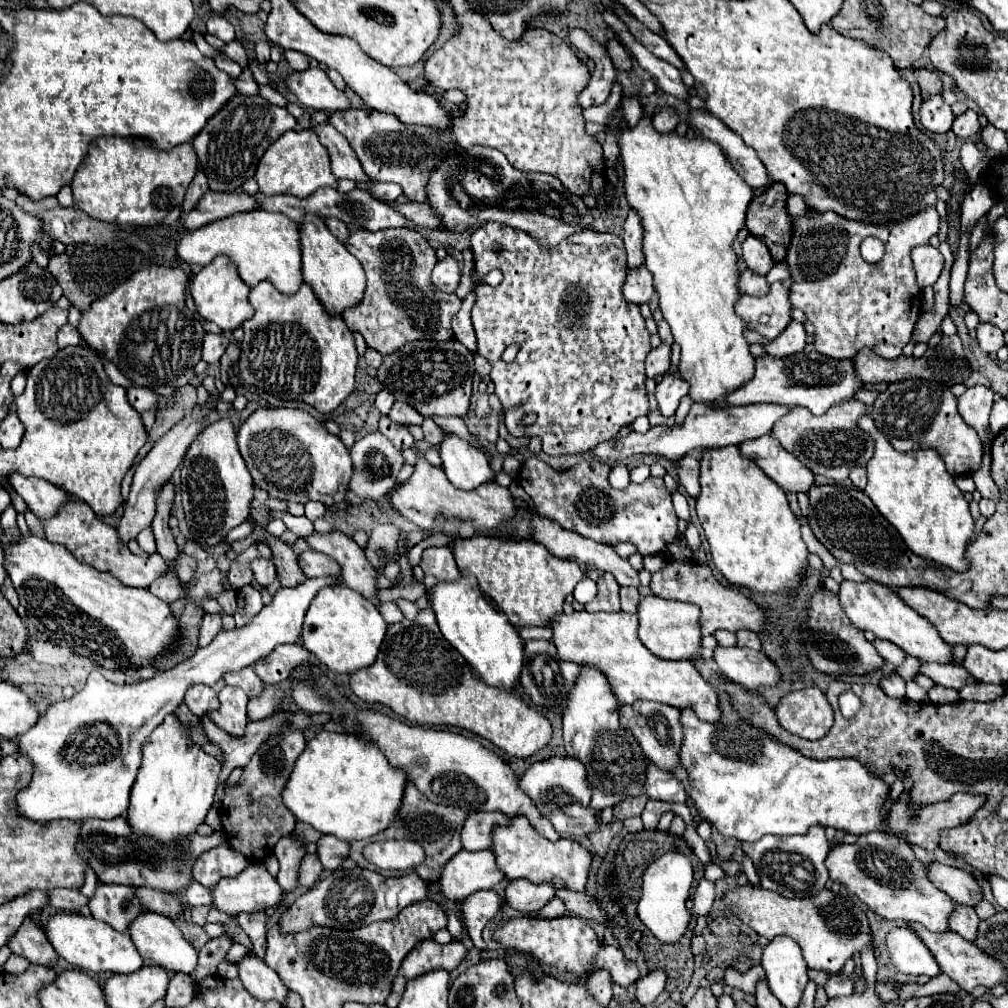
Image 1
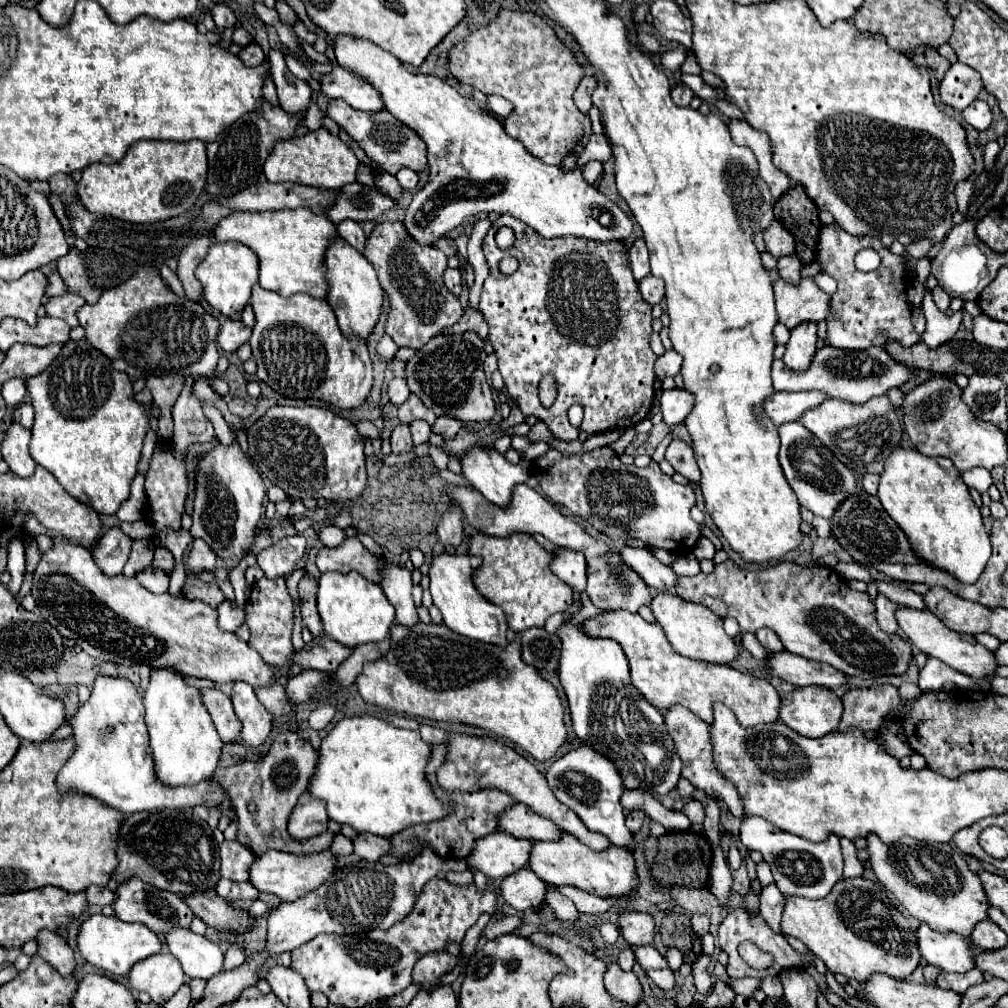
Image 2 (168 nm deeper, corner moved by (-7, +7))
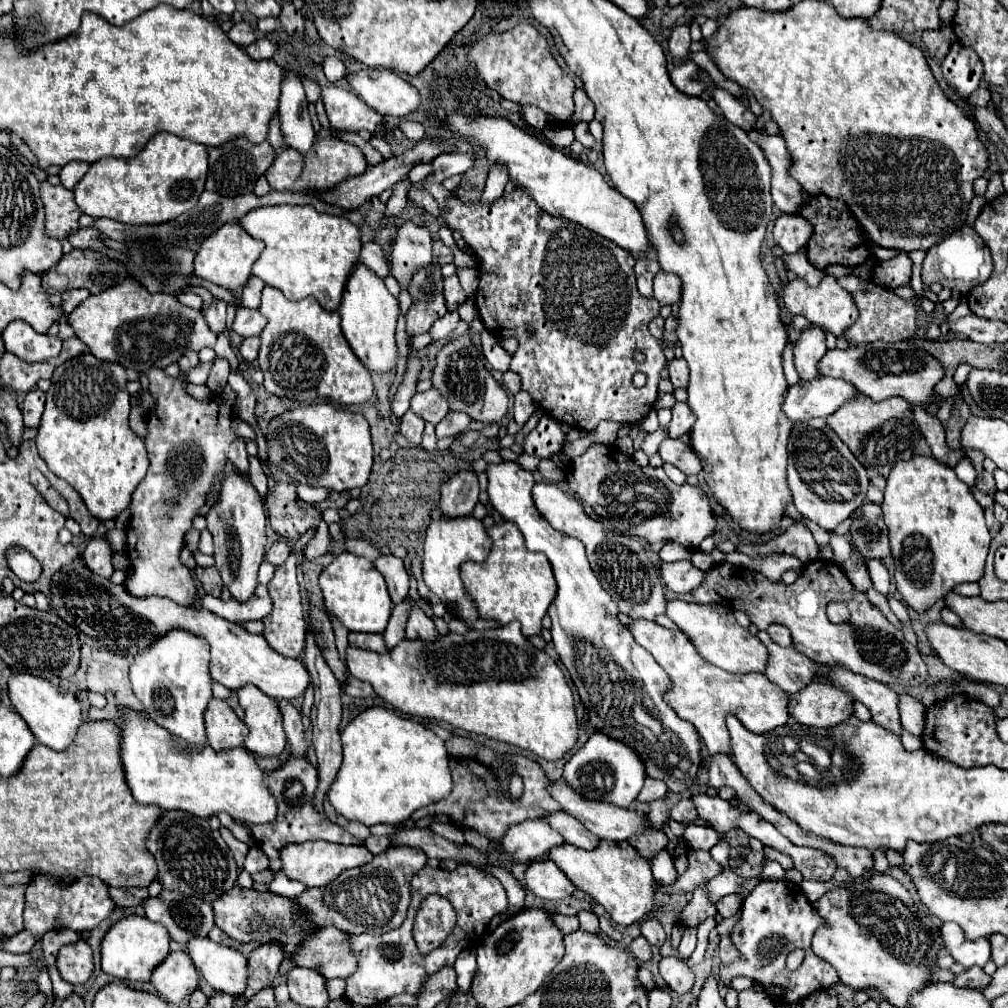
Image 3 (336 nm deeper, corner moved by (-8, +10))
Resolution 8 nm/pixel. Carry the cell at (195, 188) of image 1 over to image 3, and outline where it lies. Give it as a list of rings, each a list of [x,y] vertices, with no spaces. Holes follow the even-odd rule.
[[[214,299],[202,313],[213,332],[222,333],[226,329],[226,303],[222,299]]]

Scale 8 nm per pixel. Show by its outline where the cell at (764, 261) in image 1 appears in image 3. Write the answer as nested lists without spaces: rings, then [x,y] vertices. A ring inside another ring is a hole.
[[[780,215],[774,223],[774,241],[784,253],[796,253],[810,239],[810,225],[798,215]]]

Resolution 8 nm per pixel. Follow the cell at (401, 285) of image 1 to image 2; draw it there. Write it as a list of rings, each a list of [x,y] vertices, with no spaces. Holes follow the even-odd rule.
[[[381,222],[375,226],[365,244],[365,258],[379,274],[381,288],[389,294],[391,312],[387,318],[387,334],[401,348],[423,348],[443,328],[453,326],[463,308],[459,298],[449,294],[443,284],[443,272],[447,270],[447,256],[437,248],[421,248],[413,244],[401,222]]]

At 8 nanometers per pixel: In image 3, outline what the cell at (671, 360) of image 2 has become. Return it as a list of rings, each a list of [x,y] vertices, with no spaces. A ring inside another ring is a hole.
[[[672,359],[668,361],[668,375],[674,387],[686,387],[688,385],[688,365],[684,359]]]

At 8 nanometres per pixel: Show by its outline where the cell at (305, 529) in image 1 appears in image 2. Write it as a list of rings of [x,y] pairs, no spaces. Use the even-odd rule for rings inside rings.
[[[327,526],[319,532],[319,538],[325,546],[339,546],[347,536],[357,536],[357,532],[353,528],[347,528],[347,530],[341,530],[337,526]]]

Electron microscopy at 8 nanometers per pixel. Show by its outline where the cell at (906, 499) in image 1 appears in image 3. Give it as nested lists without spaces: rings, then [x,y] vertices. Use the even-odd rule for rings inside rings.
[[[914,455],[910,461],[898,461],[898,465],[894,465],[888,475],[882,509],[890,531],[896,587],[912,609],[924,611],[934,601],[944,599],[954,585],[978,581],[982,577],[990,547],[990,531],[984,521],[984,511],[974,499],[972,489],[956,477],[950,465],[926,455]]]

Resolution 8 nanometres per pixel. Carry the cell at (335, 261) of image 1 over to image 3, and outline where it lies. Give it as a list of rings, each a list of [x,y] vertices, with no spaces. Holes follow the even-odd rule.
[[[356,263],[348,283],[342,293],[342,301],[338,307],[338,313],[342,317],[342,333],[346,341],[350,343],[356,357],[370,369],[386,373],[396,365],[396,341],[394,341],[394,329],[398,321],[398,303],[388,293],[386,285],[378,275],[364,263]]]

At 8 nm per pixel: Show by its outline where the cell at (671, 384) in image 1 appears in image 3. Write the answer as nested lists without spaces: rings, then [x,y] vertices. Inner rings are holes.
[[[676,401],[672,407],[672,421],[668,423],[668,433],[672,439],[678,439],[680,435],[688,433],[694,425],[694,413],[686,403]]]

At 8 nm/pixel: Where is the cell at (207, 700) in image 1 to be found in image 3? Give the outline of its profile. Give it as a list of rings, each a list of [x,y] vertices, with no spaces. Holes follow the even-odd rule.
[[[212,697],[206,707],[206,735],[208,745],[216,751],[222,751],[242,747],[248,729],[224,699]]]

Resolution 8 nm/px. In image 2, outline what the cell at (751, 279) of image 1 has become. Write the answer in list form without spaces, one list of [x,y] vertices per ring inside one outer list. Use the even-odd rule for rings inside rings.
[[[785,256],[785,258],[779,258],[779,264],[777,264],[777,270],[781,274],[781,278],[789,284],[799,284],[801,280],[801,260],[797,260],[797,256]]]

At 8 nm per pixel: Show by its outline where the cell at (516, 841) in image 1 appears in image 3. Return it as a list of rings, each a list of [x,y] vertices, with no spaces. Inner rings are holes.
[[[600,841],[596,849],[578,849],[574,845],[556,845],[548,851],[548,857],[566,873],[566,877],[584,893],[592,895],[620,925],[630,925],[640,921],[654,905],[654,877],[650,863],[644,857],[638,857],[638,851],[624,843]]]

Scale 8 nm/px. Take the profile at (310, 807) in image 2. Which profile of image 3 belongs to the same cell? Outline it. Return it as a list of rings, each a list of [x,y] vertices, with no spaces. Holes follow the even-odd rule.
[[[308,629],[308,637],[306,637],[306,669],[316,685],[316,699],[312,705],[312,713],[310,713],[310,721],[312,721],[312,747],[316,751],[318,757],[318,793],[314,795],[314,807],[318,811],[324,811],[324,799],[326,793],[330,791],[334,777],[340,769],[342,763],[342,745],[340,745],[340,733],[338,733],[338,725],[340,725],[340,715],[342,715],[342,701],[340,701],[340,683],[336,681],[334,673],[330,671],[330,667],[326,665],[320,649],[314,643],[314,635]]]

